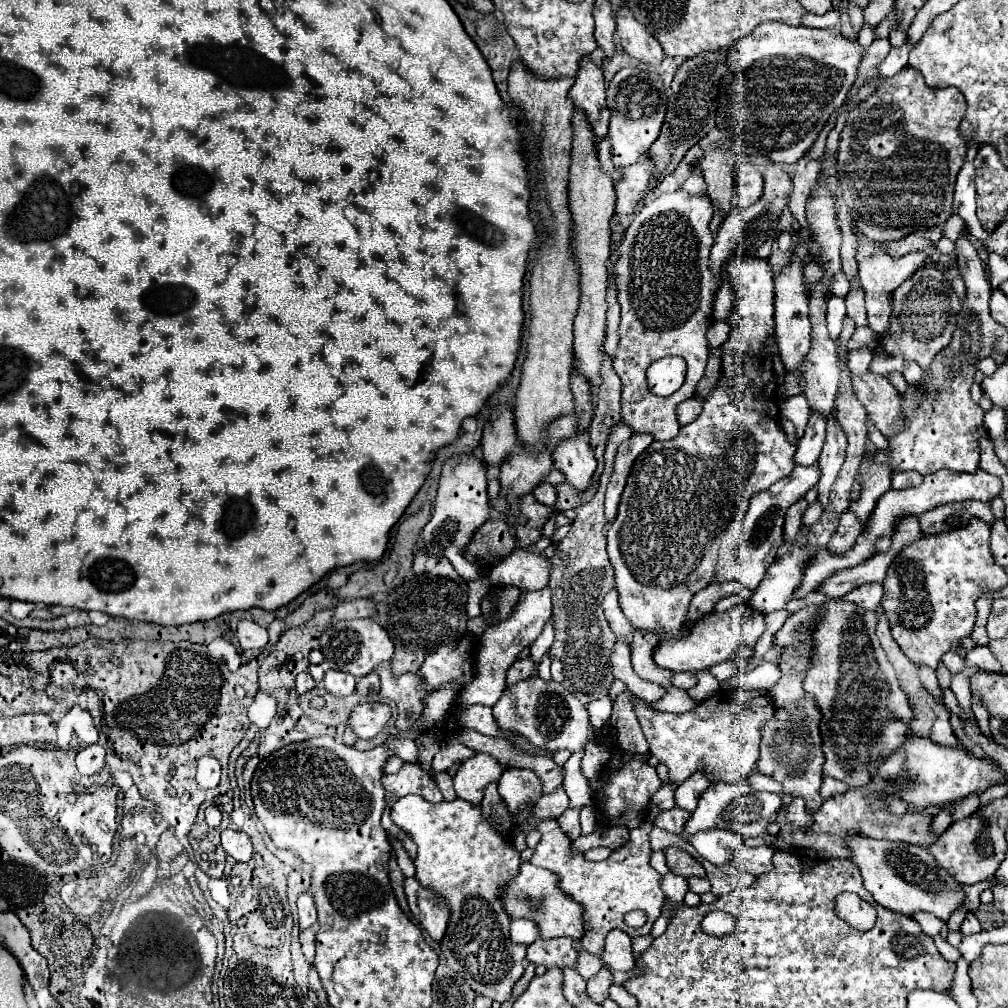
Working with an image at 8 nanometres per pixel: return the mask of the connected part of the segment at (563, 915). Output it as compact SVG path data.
M530 862L520 866L520 874L504 888L504 908L512 918L532 918L540 926L542 938L570 936L578 940L584 934L582 928L582 906L572 902L566 894L556 888L556 876L550 870L538 868Z

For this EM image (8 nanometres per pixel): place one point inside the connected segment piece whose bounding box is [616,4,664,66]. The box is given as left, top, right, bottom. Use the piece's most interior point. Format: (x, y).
(635, 39)

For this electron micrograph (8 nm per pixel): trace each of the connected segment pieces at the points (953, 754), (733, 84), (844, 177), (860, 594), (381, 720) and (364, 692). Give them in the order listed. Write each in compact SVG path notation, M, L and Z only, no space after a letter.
M914 738L910 744L904 744L906 748L906 764L912 776L916 778L916 786L902 792L902 798L908 800L912 808L926 808L926 806L946 806L954 800L960 800L974 792L984 792L992 784L1006 782L1006 774L992 766L990 760L978 760L964 752L962 746L956 748L942 748L926 738Z
M764 22L748 36L740 38L730 50L730 66L734 76L726 82L718 98L716 126L732 144L734 152L770 158L774 162L792 164L798 162L808 148L816 142L818 134L826 126L828 118L844 104L848 88L858 76L864 48L858 40L834 34L828 30L786 26L780 22Z
M906 66L902 68L896 76L892 78L870 78L866 80L876 86L876 90L862 100L854 110L848 112L846 116L846 126L840 134L840 148L838 148L838 176L840 176L840 190L844 196L844 204L848 214L852 216L854 224L860 228L860 232L872 240L872 242L890 242L890 240L900 240L912 232L932 228L932 226L942 226L950 216L952 216L952 192L954 192L954 182L956 174L964 162L966 156L966 140L960 136L960 122L962 116L966 114L966 100L958 88L930 88L924 82L924 76L916 72L916 68Z
M864 584L854 592L846 594L842 600L852 602L864 610L876 610L880 608L880 600L882 600L882 584Z
M380 702L360 704L352 710L348 726L354 728L358 738L374 738L390 720L390 708Z
M370 672L366 676L362 676L356 684L356 694L360 696L376 696L378 694L378 688L380 688L380 678L376 672Z

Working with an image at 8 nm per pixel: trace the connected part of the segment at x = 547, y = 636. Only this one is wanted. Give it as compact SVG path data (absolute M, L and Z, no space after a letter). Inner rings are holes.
M548 622L548 624L544 626L544 632L540 634L540 638L530 646L530 658L534 660L534 666L536 666L536 668L540 666L544 654L546 654L548 648L552 646L552 642L554 642L554 628L552 628L552 622Z

